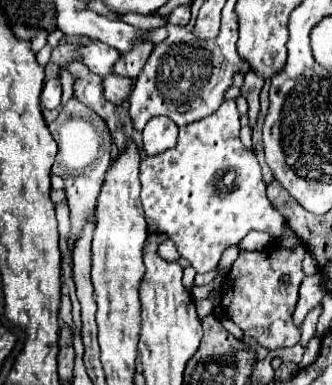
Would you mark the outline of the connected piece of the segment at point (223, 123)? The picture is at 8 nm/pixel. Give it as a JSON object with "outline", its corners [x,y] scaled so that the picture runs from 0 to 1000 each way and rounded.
{"outline":[[[678,260],[636,301],[539,332],[527,384],[425,416],[425,530],[455,603],[491,603],[527,623],[539,660],[563,665],[599,712],[648,701],[672,649],[714,639],[756,597],[792,597],[822,618],[840,618],[858,587],[858,566],[804,519],[798,473],[768,400],[720,364],[720,286],[708,260]]]}

